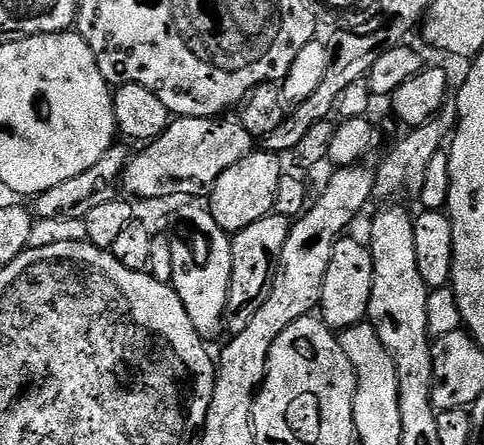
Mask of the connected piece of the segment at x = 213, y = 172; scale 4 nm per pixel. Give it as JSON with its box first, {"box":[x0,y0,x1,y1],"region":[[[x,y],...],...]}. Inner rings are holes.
{"box":[120,117,254,199],"region":[[[179,117],[171,120],[170,125],[159,137],[155,137],[140,153],[134,154],[127,160],[122,170],[120,186],[125,196],[132,199],[166,197],[170,194],[186,194],[192,199],[209,196],[216,179],[221,174],[238,163],[240,159],[249,154],[254,145],[253,136],[237,120],[230,121],[228,117]]]}

